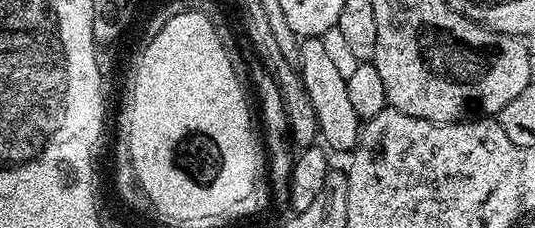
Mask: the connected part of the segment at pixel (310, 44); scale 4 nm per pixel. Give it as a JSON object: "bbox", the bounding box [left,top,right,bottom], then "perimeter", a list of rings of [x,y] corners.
{"bbox":[297,37,361,150],"perimeter":[[[322,37],[302,38],[297,48],[297,54],[299,54],[299,65],[297,61],[299,78],[302,79],[305,91],[309,95],[309,103],[313,103],[313,111],[317,111],[319,137],[332,150],[334,150],[333,148],[354,150],[359,143],[361,119],[357,115],[357,111],[353,111],[353,103],[349,100],[347,78],[337,72],[335,64],[329,59]]]}

